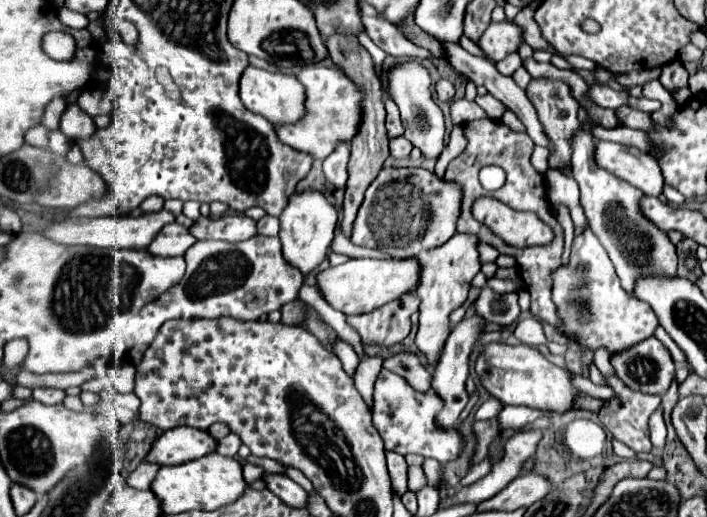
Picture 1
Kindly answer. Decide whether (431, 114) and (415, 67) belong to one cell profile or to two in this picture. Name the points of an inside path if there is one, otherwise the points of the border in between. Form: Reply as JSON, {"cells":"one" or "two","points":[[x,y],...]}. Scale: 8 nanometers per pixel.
{"cells":"one","points":[[428,105]]}

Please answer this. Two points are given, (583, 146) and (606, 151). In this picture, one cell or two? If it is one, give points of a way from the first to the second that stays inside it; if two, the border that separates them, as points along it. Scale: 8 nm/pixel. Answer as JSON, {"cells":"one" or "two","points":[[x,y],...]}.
{"cells":"two","points":[[596,140],[594,163],[597,163],[598,167],[611,172],[617,178],[621,178],[626,183],[632,184],[643,192],[644,195]]}

